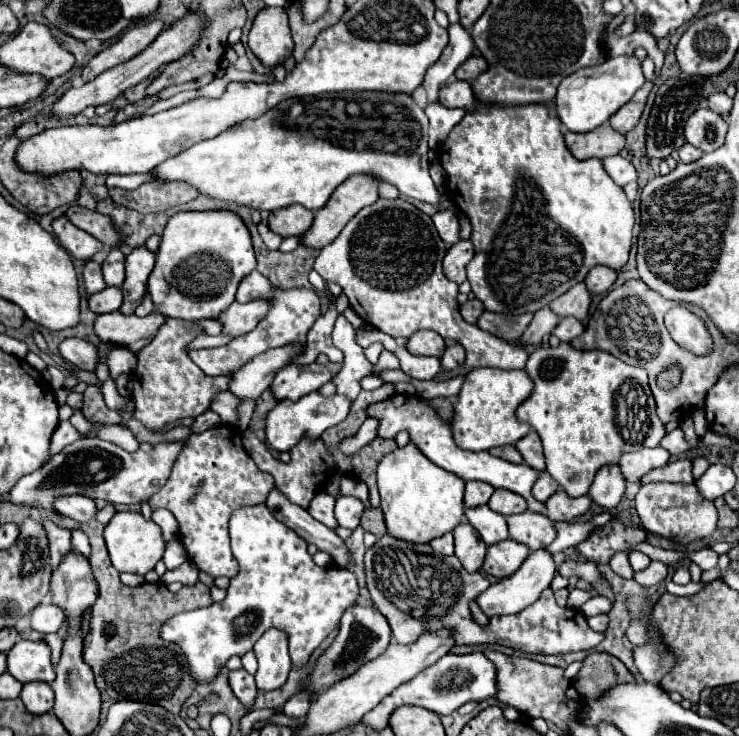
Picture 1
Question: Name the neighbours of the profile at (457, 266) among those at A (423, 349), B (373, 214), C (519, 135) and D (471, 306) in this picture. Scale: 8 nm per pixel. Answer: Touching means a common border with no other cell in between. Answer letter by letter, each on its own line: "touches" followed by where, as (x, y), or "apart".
A: apart
B: touches (443, 270)
C: touches (470, 259)
D: apart

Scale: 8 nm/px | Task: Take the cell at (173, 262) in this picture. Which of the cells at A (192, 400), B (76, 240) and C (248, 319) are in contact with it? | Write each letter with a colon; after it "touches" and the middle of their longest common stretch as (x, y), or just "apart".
A: touches (177, 318)
B: apart
C: touches (226, 309)

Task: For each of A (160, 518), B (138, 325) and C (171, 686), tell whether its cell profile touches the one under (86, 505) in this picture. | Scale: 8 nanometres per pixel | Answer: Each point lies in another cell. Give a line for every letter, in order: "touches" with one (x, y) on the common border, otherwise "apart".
A: apart
B: apart
C: touches (75, 520)

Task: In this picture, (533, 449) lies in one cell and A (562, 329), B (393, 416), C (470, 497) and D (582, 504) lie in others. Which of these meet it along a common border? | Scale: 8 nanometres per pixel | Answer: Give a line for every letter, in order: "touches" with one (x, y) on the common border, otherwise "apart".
A: apart
B: touches (530, 466)
C: apart
D: apart

